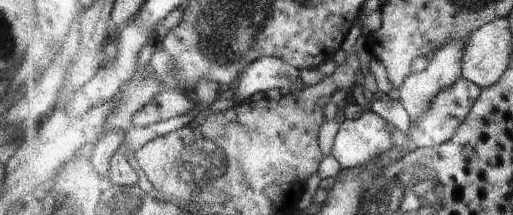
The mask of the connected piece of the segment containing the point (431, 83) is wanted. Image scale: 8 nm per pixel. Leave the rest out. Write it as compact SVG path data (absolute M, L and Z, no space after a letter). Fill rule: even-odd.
M470 37L466 39L453 39L447 47L443 47L441 51L433 54L433 58L426 70L413 73L400 87L400 101L406 108L412 121L419 121L421 115L431 109L433 99L435 99L439 93L451 89L451 87L464 76L464 56L469 39Z

